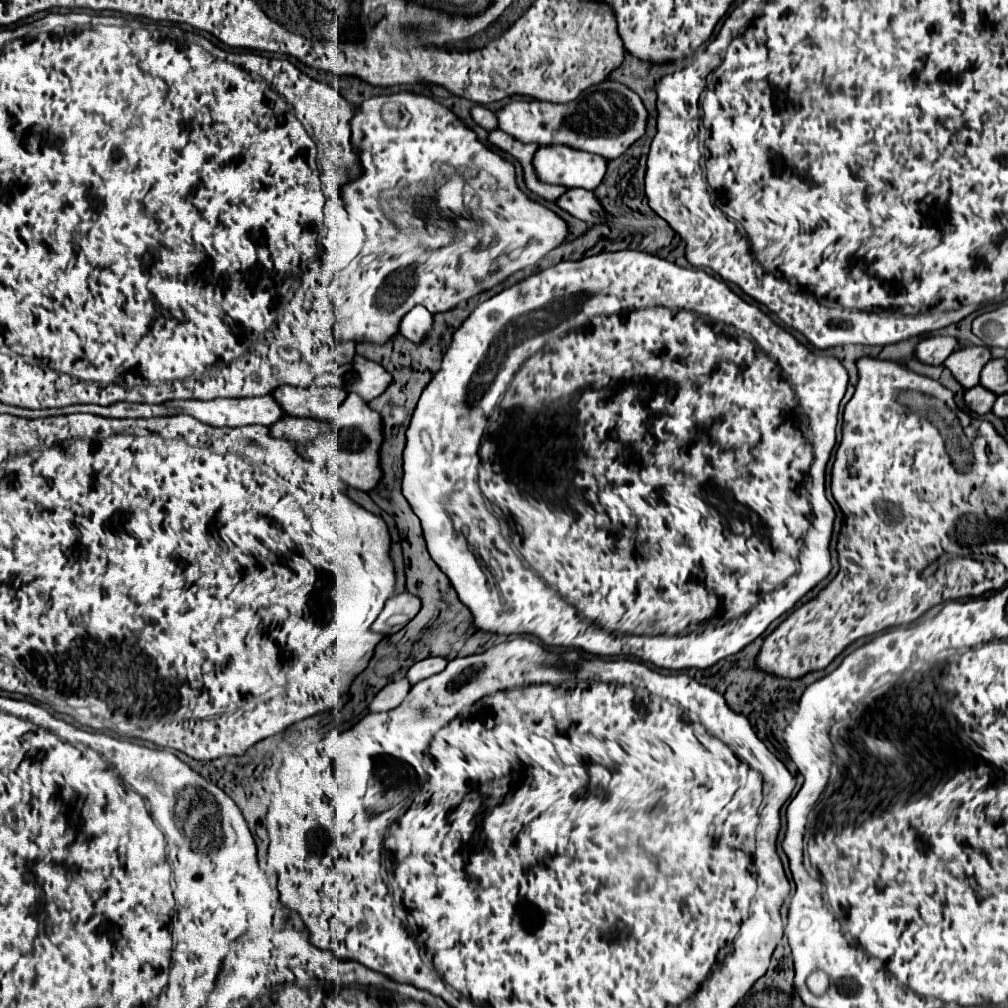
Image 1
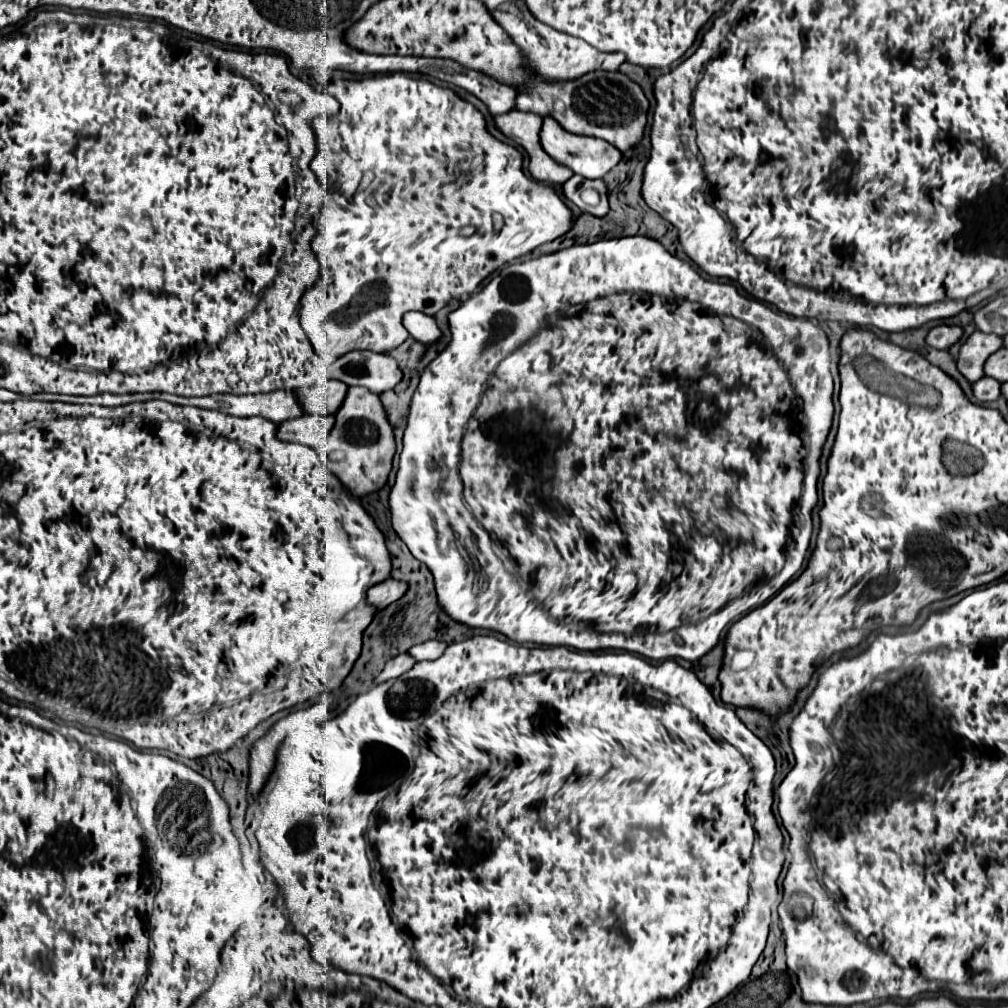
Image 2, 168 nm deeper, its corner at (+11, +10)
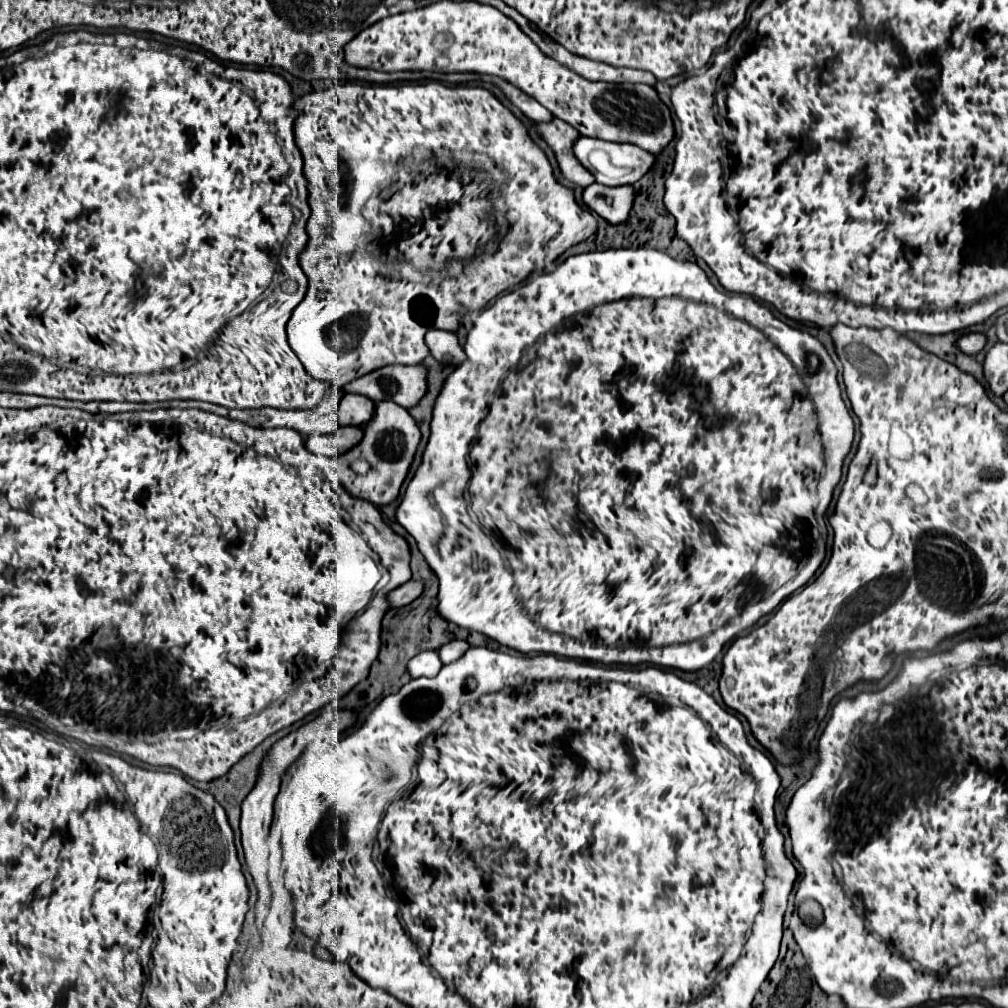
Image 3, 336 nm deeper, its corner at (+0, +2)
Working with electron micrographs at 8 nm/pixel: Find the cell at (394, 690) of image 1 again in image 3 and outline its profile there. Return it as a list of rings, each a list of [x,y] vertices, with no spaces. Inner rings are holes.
[[[436,650],[420,652],[408,662],[408,674],[410,678],[420,678],[420,676],[436,676],[442,668],[440,658],[436,658]]]

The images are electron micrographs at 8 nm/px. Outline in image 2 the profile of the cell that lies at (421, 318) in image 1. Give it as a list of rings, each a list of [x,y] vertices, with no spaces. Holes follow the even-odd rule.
[[[407,312],[403,322],[405,322],[405,328],[409,330],[409,334],[421,344],[437,342],[441,338],[441,330],[439,330],[435,318],[431,318],[431,316],[425,316],[421,312]]]

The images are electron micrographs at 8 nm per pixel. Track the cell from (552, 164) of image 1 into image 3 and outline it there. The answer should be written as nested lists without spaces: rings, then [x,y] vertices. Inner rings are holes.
[[[578,136],[572,144],[572,152],[578,158],[578,162],[596,178],[598,184],[604,186],[624,186],[624,184],[634,184],[642,174],[648,172],[648,168],[654,162],[654,156],[644,152],[642,148],[634,144],[614,144],[606,140],[596,140],[588,136]]]

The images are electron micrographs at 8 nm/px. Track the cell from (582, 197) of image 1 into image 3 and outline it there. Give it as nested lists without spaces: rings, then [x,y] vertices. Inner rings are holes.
[[[594,182],[584,188],[582,200],[592,212],[602,216],[610,224],[620,224],[628,218],[628,212],[634,200],[634,190],[632,186],[610,188],[610,186],[602,186]]]

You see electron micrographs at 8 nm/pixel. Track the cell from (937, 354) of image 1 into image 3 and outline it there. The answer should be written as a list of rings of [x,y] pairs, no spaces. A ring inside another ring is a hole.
[[[972,332],[964,334],[956,340],[956,348],[964,354],[970,354],[970,356],[978,354],[984,348],[984,344],[986,344],[986,336],[984,334],[972,334]]]

